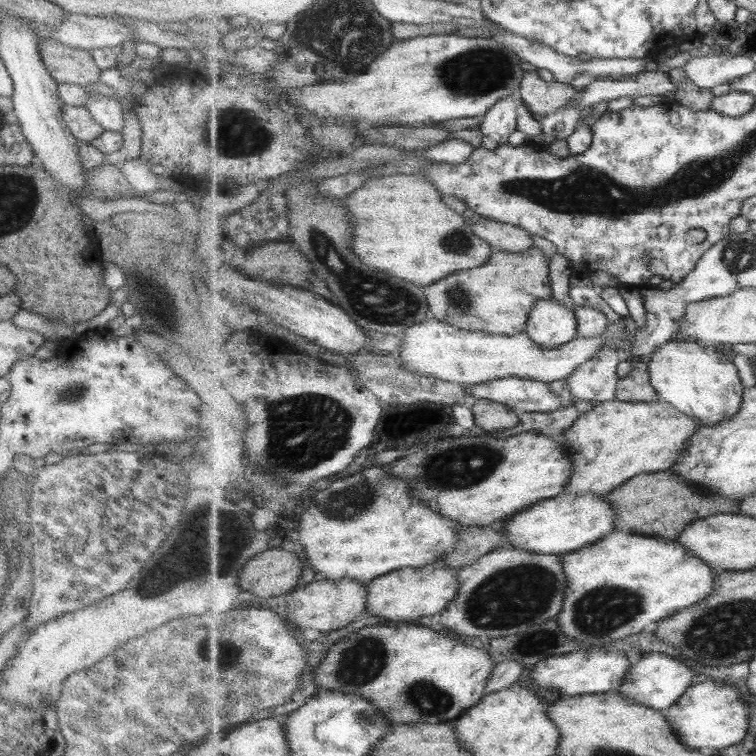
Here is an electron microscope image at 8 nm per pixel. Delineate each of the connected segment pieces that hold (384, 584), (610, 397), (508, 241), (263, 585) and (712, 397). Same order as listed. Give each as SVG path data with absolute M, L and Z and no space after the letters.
M436 561L425 567L400 568L373 579L368 587L368 614L382 622L415 623L423 616L441 614L456 598L459 590L457 569Z
M625 317L620 321L610 322L604 332L606 339L600 351L597 351L588 363L581 364L581 367L567 379L567 384L571 386L571 394L577 398L577 402L587 400L601 404L616 400L621 380L618 374L619 364L624 360L623 356L618 354L616 342L622 340L625 328Z
M479 218L472 227L476 235L486 240L493 249L518 253L535 247L534 235L513 224Z
M264 550L245 566L245 572L240 572L240 587L246 594L253 594L259 598L273 598L295 588L295 582L303 574L303 562L297 553L287 550Z
M674 339L660 346L651 357L649 374L651 385L661 399L713 427L733 418L744 404L744 388L732 358L723 354L719 346L701 344L696 340Z

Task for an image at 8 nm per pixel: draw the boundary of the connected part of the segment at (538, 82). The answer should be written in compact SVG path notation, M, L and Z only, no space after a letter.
M526 71L521 84L519 91L524 107L539 118L568 107L580 95L569 84L543 80L538 71Z

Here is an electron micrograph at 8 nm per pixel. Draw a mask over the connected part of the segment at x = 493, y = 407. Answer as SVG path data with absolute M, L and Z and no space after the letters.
M488 399L475 400L471 409L476 426L487 432L511 429L520 424L520 415L514 408Z

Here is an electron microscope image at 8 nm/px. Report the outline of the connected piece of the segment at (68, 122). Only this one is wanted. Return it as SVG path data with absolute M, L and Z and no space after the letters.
M62 105L61 118L70 133L79 141L88 143L104 131L83 107Z

